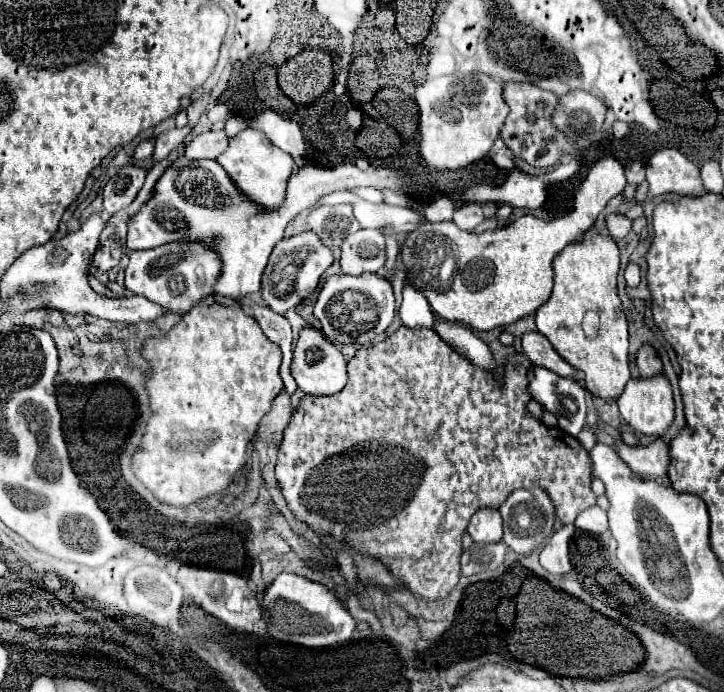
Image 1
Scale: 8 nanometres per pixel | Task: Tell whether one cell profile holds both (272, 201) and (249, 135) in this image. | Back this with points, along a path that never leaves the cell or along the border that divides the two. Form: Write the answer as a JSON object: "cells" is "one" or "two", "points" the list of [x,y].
{"cells":"one","points":[[269,184]]}

